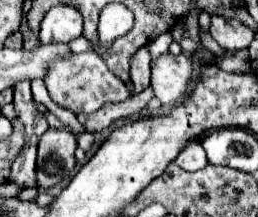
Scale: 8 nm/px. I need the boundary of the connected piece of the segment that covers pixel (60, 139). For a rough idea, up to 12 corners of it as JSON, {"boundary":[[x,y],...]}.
{"boundary":[[47,129],[39,141],[37,189],[73,173],[77,139]]}

